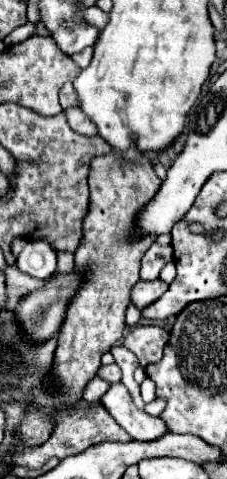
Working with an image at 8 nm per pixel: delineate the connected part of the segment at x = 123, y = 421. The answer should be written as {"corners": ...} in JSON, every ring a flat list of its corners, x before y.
{"corners":[[122,382,110,384,110,388,102,396,100,404,132,436,132,440,140,440,140,442,154,440,156,436,162,436,162,432,168,432,160,418,154,418,154,416,146,414,144,410,136,408,130,392,124,388]]}

